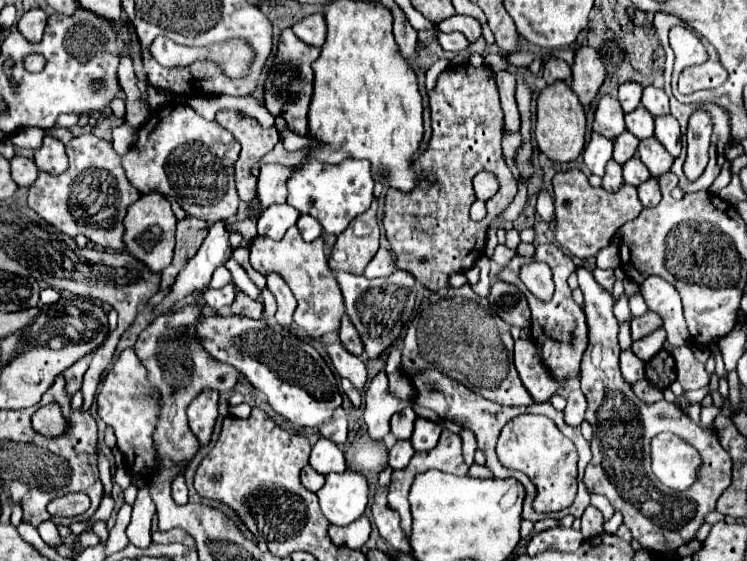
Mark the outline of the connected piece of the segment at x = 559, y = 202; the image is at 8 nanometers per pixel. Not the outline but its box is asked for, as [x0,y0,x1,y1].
[552,168,644,259]

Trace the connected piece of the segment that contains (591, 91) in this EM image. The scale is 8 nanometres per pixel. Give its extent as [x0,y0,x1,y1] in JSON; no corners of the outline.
[572,46,604,104]

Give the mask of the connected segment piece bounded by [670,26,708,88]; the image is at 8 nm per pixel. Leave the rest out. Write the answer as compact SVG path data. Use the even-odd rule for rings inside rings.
M686 26L670 28L670 46L676 54L674 74L672 74L672 88L674 88L678 74L690 64L702 64L702 60L706 60L708 54L706 54L706 48L696 38L696 34Z

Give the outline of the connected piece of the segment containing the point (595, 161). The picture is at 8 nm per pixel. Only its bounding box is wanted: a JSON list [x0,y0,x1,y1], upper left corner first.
[582,132,612,176]

